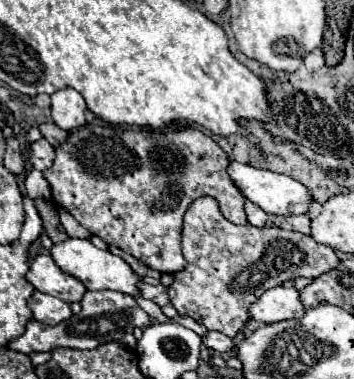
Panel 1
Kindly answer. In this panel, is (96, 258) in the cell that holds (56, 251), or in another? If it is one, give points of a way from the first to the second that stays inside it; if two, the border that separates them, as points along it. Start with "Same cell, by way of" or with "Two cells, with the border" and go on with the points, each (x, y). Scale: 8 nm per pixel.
Same cell, by way of (85, 259)

